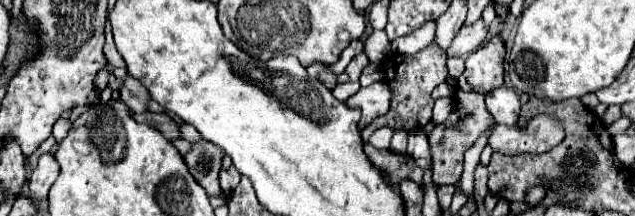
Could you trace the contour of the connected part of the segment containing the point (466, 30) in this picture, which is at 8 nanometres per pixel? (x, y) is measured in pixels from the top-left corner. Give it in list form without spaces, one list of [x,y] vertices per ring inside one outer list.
[[[475,21],[473,25],[463,25],[445,53],[449,57],[467,57],[471,51],[483,45],[485,39],[487,39],[487,25],[483,25],[483,21]]]

